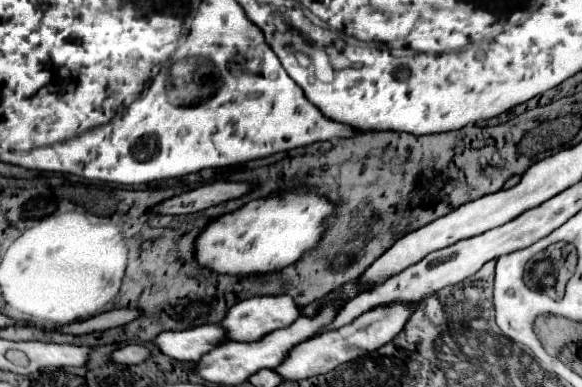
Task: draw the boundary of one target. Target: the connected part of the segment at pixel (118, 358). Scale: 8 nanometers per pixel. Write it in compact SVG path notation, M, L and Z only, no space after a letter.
M129 344L129 346L121 346L111 354L111 362L113 364L121 364L121 366L131 366L131 364L139 364L149 356L149 350L145 346L137 346L137 344Z

